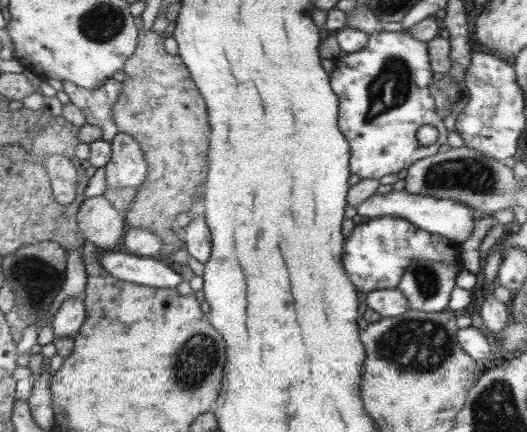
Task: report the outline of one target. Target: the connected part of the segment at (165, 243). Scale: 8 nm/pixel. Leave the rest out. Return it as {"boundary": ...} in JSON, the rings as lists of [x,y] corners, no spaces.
{"boundary":[[[152,29],[138,30],[136,47],[132,55],[122,65],[124,80],[121,81],[118,99],[110,107],[110,116],[116,124],[117,133],[130,135],[138,143],[146,160],[146,175],[135,188],[134,199],[126,207],[123,213],[124,223],[130,228],[146,228],[154,232],[160,240],[162,247],[158,251],[158,258],[170,262],[173,253],[182,247],[182,229],[174,231],[176,216],[187,212],[196,186],[203,187],[207,173],[207,142],[204,134],[208,132],[208,116],[206,116],[206,104],[202,100],[202,94],[194,87],[190,74],[186,71],[184,62],[176,55],[168,54],[162,46],[162,36]]]}

